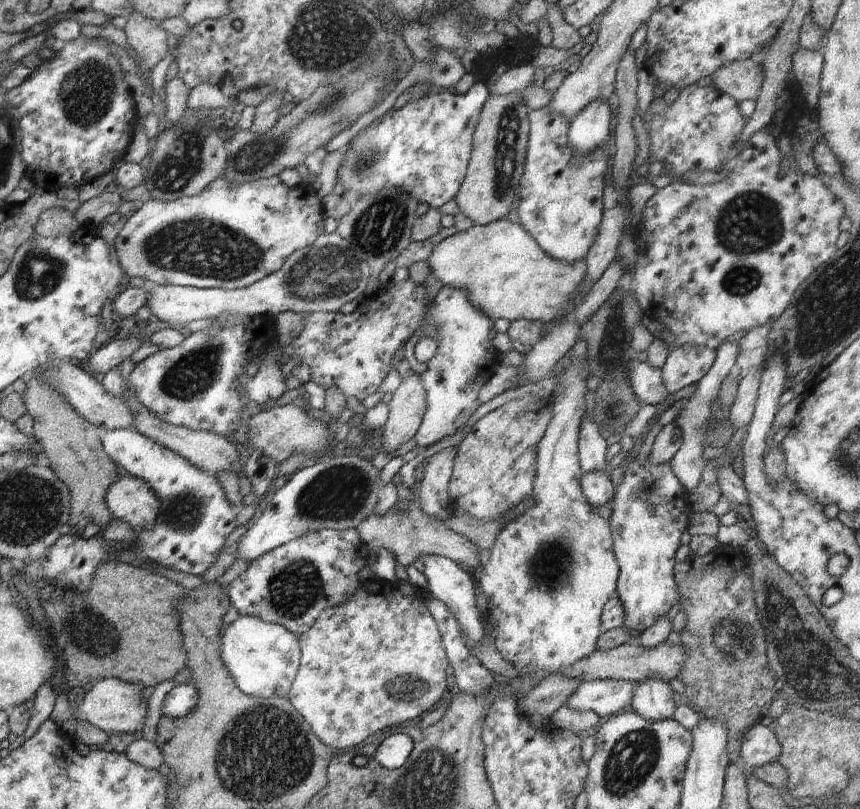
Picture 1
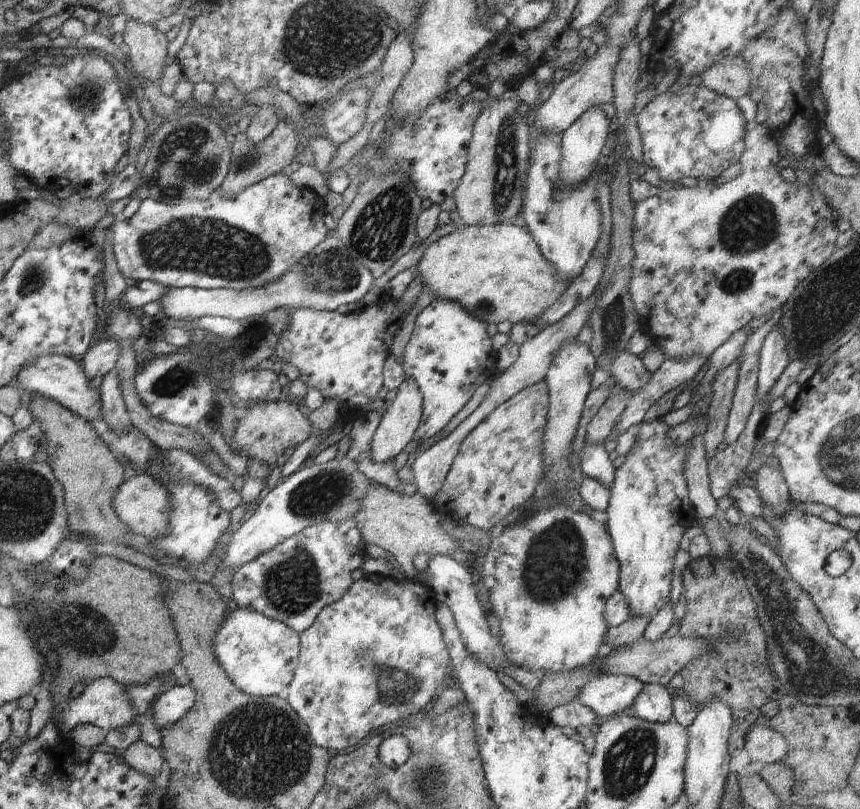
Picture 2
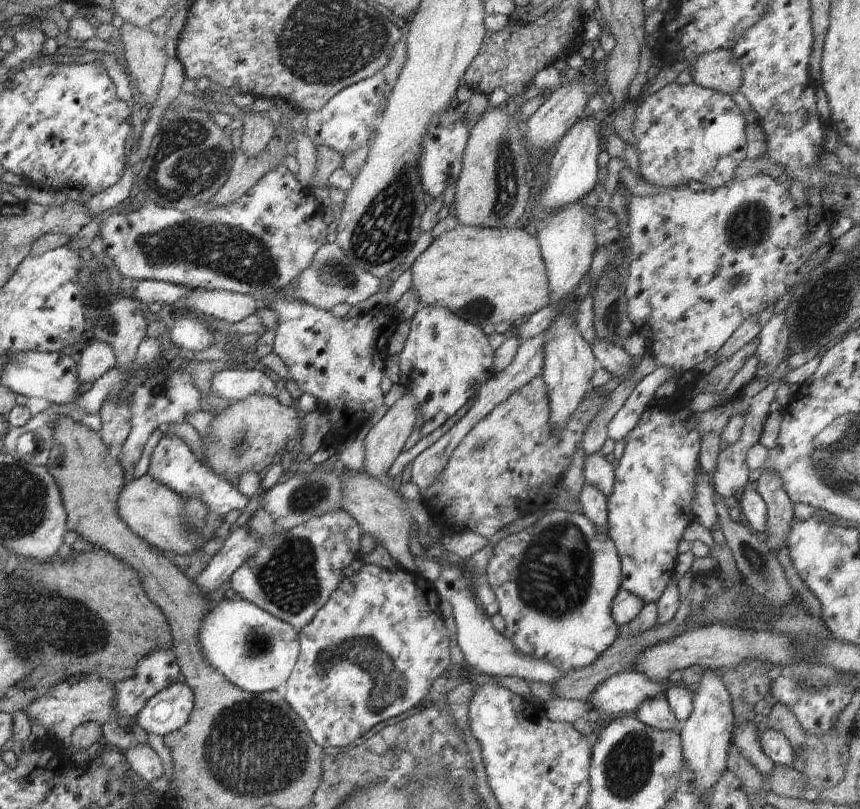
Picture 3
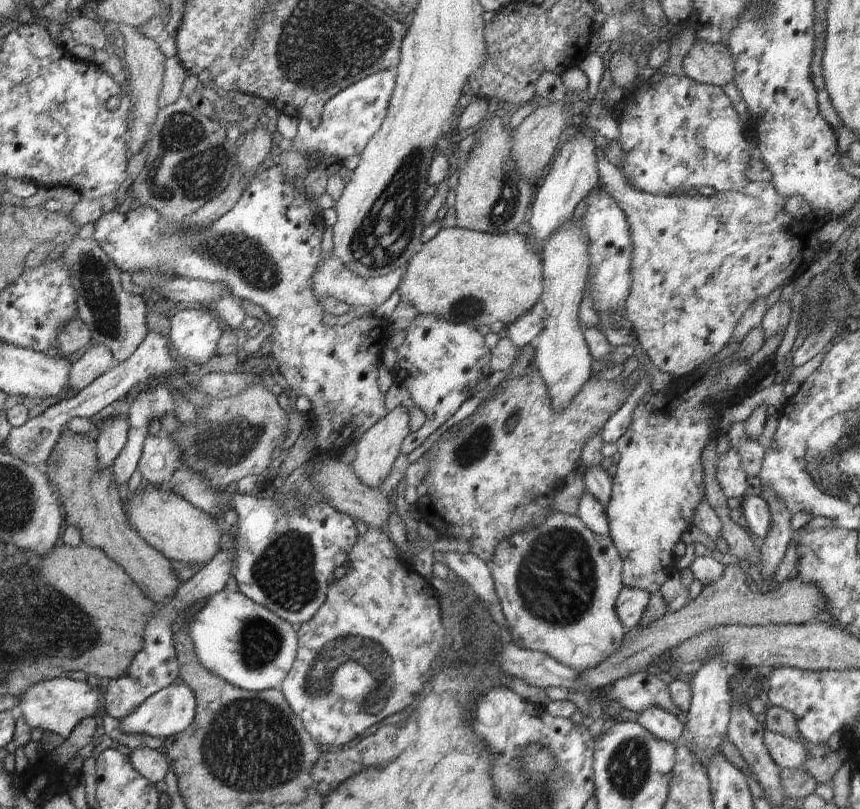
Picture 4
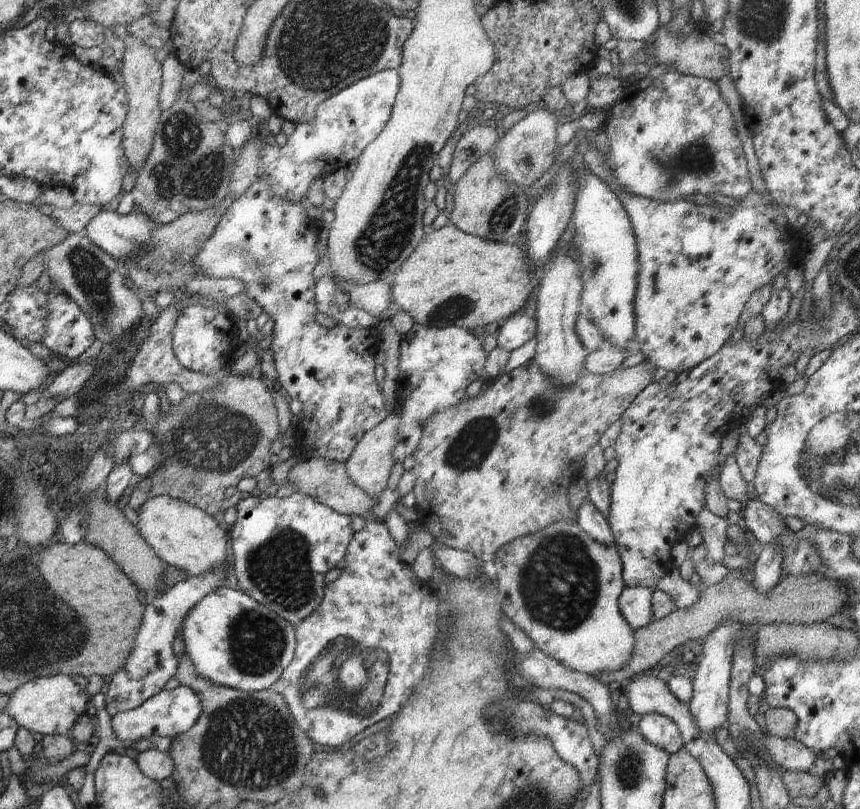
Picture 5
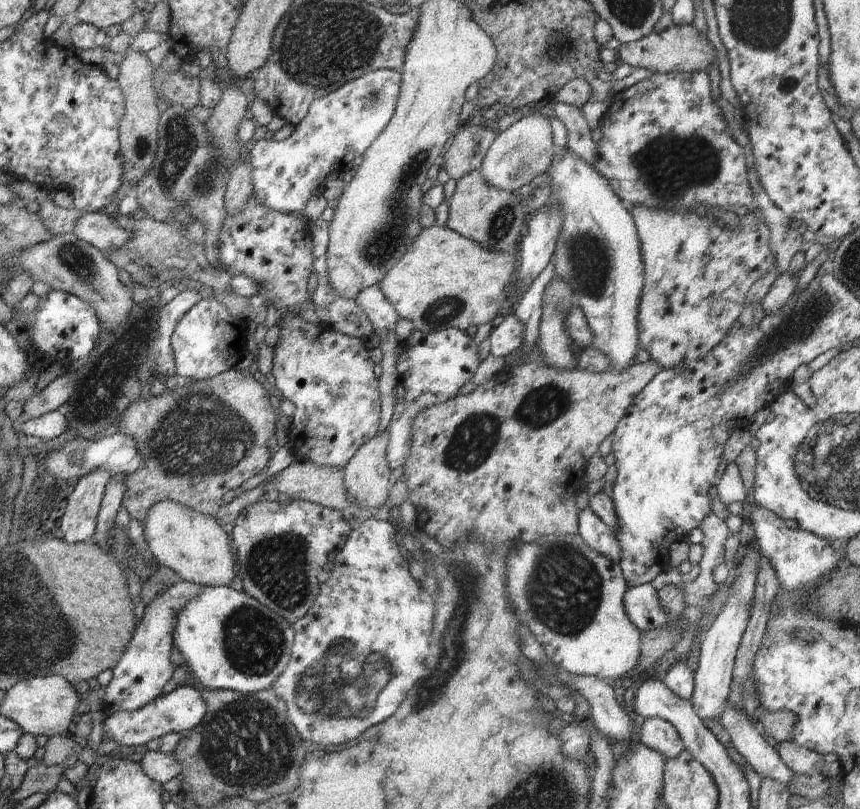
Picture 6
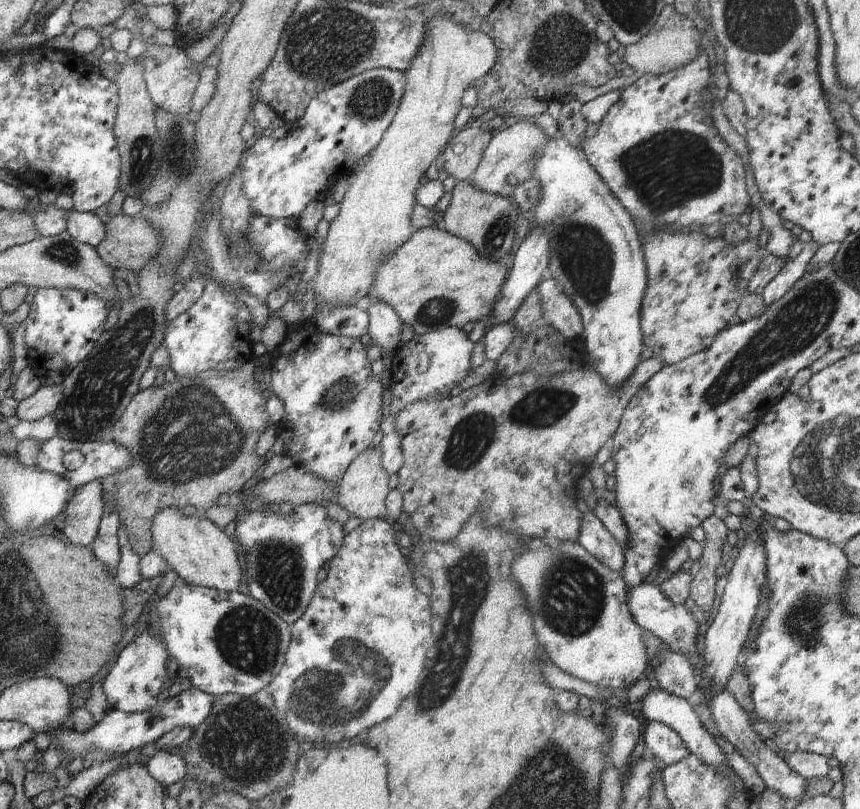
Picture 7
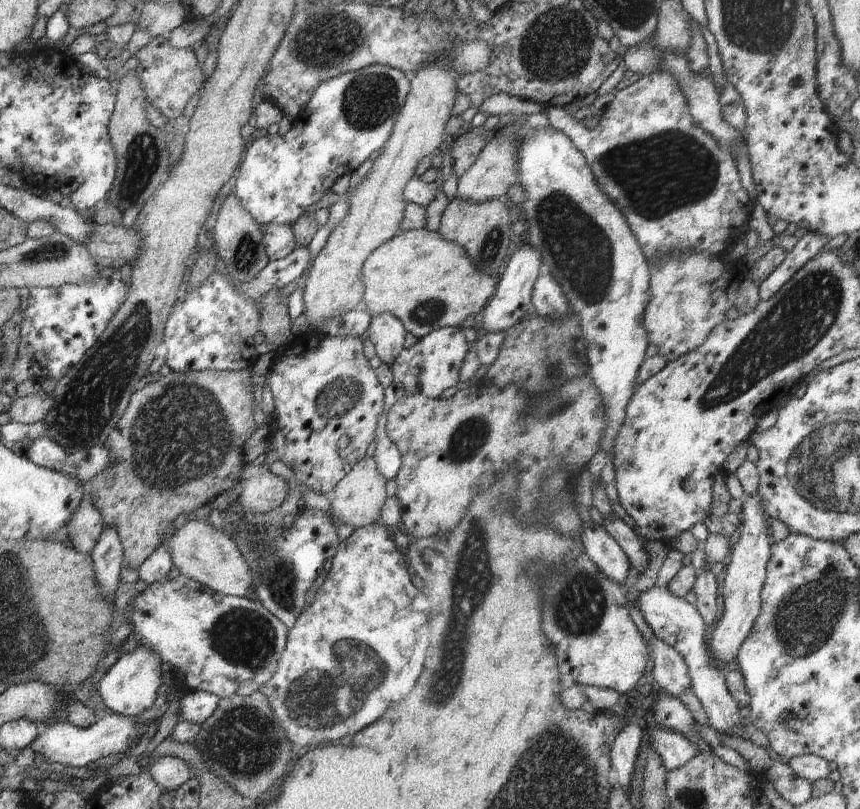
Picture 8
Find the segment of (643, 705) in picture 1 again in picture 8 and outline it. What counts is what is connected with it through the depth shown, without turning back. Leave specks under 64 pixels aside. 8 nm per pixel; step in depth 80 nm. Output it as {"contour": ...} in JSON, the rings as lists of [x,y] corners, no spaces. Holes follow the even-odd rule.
{"contour":[[[658,723],[650,731],[649,740],[668,771],[684,766],[688,760],[694,758],[694,755],[700,753],[693,742],[690,742],[685,736],[662,727]]]}

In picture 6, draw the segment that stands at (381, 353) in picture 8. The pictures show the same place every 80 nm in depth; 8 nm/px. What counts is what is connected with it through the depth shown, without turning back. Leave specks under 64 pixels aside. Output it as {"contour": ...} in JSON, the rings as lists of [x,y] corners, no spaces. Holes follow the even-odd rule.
{"contour":[[[378,285],[361,290],[356,295],[355,302],[369,316],[375,334],[379,335],[395,330],[400,316]]]}

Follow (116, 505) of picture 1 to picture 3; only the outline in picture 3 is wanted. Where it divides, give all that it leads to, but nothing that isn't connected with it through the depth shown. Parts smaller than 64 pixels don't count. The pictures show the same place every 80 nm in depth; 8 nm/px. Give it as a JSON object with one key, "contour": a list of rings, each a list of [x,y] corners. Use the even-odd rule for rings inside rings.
{"contour":[[[148,473],[127,482],[117,498],[117,513],[120,518],[147,543],[157,546],[164,552],[176,552],[184,555],[202,548],[206,541],[202,541],[198,534],[190,532],[189,525],[181,520],[183,506],[186,504],[177,492],[158,482]]]}

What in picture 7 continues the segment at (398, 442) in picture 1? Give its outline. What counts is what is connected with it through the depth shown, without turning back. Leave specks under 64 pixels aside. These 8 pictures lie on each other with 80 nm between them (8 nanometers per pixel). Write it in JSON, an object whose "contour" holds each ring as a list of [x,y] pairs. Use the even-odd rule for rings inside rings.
{"contour":[[[370,447],[360,453],[348,466],[337,488],[336,503],[364,521],[387,518],[385,505],[388,489],[389,472],[382,466],[380,447]]]}

